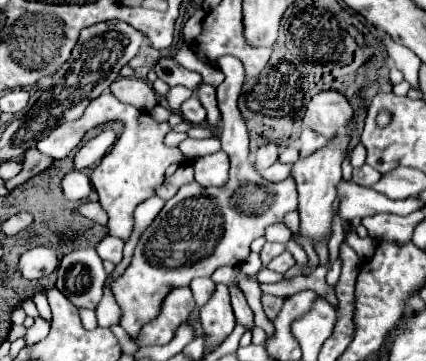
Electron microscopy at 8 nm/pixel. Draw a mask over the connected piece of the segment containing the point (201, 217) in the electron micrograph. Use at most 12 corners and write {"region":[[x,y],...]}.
{"region":[[221,56],[229,182],[181,186],[111,282],[137,336],[171,288],[237,266],[297,210],[247,160],[241,60]]}

